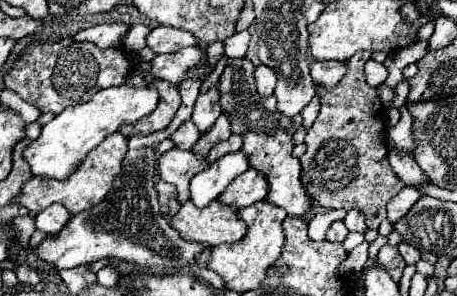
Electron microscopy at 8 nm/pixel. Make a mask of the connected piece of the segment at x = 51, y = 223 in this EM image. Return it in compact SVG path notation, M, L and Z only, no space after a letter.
M51 204L49 208L45 208L43 212L39 212L35 216L35 226L41 232L57 234L69 222L69 218L71 218L71 214L61 204Z

